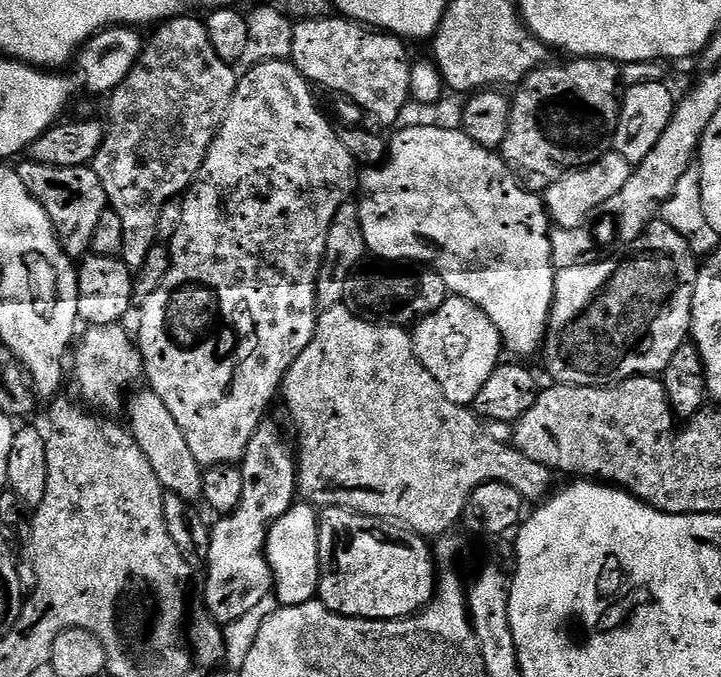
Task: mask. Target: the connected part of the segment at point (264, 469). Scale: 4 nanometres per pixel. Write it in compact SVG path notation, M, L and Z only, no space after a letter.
M266 418L258 426L254 438L250 440L246 455L242 461L244 470L245 489L242 490L242 502L235 511L221 515L217 524L211 525L212 541L208 547L206 561L208 561L208 581L202 584L202 600L208 603L207 615L213 616L217 624L227 626L238 622L242 614L254 610L258 602L262 602L268 596L273 595L274 585L272 571L268 565L268 555L264 553L264 547L268 541L268 527L286 510L290 510L298 500L298 473L296 471L296 457L293 445L284 437L284 432L272 421Z

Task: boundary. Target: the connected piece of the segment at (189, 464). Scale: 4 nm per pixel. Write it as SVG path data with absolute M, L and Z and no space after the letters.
M146 388L143 391L137 391L128 402L128 415L130 414L128 426L131 434L138 442L139 448L146 454L155 477L165 491L186 501L194 502L203 495L204 470L191 453L190 446L187 445L186 438L178 427L178 422L174 420L170 410L166 409L162 398L154 394L151 389Z

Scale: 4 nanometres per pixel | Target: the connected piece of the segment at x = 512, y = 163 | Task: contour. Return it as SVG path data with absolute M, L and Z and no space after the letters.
M568 58L565 61L565 64L549 62L520 81L515 89L516 97L513 95L510 100L512 109L506 138L498 150L516 179L529 192L537 194L543 193L568 172L586 168L600 160L607 152L613 151L616 142L622 99L621 65L617 61L603 58Z

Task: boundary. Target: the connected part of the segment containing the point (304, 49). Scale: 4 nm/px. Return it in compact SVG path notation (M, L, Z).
M329 18L318 22L299 22L293 30L290 63L313 86L321 84L369 112L380 124L392 124L410 104L413 61L408 61L405 41L387 32L373 30L355 20Z

